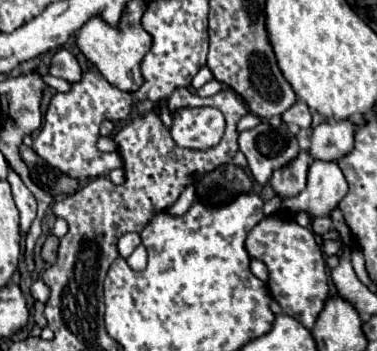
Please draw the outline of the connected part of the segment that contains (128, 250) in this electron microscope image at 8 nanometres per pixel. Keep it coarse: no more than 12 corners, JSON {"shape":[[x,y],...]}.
{"shape":[[127,233],[117,243],[119,257],[127,259],[141,243],[139,233]]}

